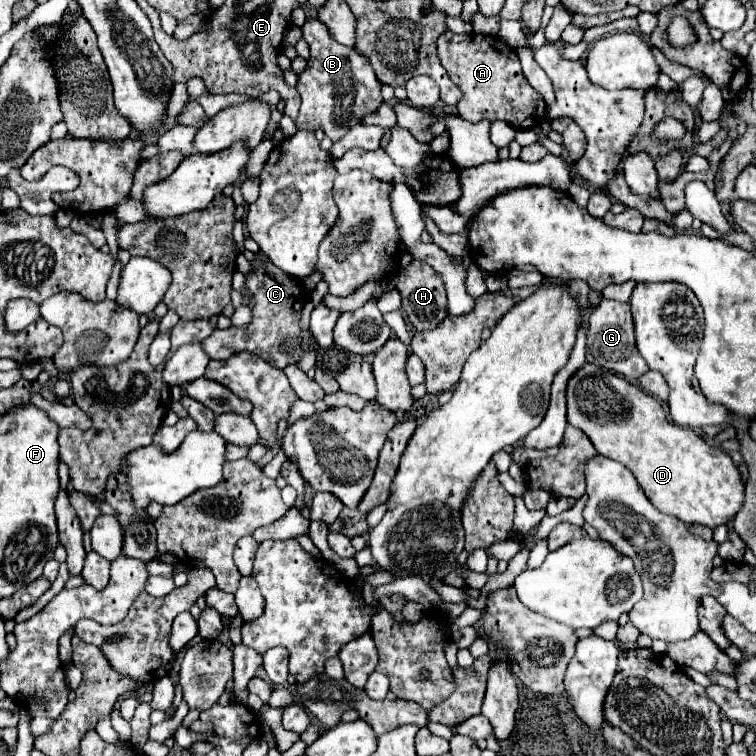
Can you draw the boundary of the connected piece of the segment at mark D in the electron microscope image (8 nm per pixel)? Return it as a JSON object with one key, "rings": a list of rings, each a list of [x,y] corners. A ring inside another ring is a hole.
{"rings":[[[586,362],[578,372],[572,374],[572,378],[568,380],[566,398],[568,398],[568,424],[580,428],[596,446],[598,454],[616,460],[624,464],[630,472],[634,472],[640,488],[646,492],[648,500],[660,512],[672,514],[686,524],[702,524],[708,528],[726,524],[736,516],[744,500],[744,482],[732,458],[720,448],[706,444],[694,430],[686,430],[672,424],[666,418],[656,398],[648,396],[638,386],[630,384],[628,380],[620,380],[620,376],[592,362]]]}

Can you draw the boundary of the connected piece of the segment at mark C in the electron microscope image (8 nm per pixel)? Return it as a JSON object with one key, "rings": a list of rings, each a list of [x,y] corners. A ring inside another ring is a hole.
{"rings":[[[254,262],[254,266],[256,272],[246,276],[246,286],[254,294],[254,308],[252,308],[254,320],[246,328],[236,328],[236,326],[230,326],[226,330],[216,328],[212,336],[208,336],[202,342],[202,348],[210,356],[210,360],[228,360],[234,352],[248,350],[252,354],[262,356],[276,368],[296,364],[310,342],[310,332],[302,332],[298,326],[302,306],[304,302],[308,302],[308,292],[302,288],[302,282],[298,278],[284,274],[272,264],[262,268],[258,262]]]}

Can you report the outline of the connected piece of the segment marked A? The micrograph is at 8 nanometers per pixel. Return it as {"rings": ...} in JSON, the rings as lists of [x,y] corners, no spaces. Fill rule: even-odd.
{"rings":[[[444,32],[438,38],[438,58],[440,58],[442,66],[446,68],[450,80],[462,90],[462,98],[456,104],[456,108],[458,108],[458,114],[464,120],[468,120],[468,122],[504,120],[504,122],[512,124],[516,130],[534,128],[534,126],[544,122],[546,104],[544,104],[542,96],[528,84],[514,48],[510,48],[498,36],[486,36],[486,34],[464,34],[464,36],[460,36],[460,34],[454,34],[454,32]]]}

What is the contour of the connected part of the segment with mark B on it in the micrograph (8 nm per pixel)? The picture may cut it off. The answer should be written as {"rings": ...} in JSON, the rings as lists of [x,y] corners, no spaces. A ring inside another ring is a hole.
{"rings":[[[308,18],[302,26],[302,38],[310,46],[310,60],[306,70],[298,76],[296,90],[300,92],[302,106],[296,118],[298,130],[318,130],[324,128],[326,136],[332,142],[338,142],[350,126],[358,124],[364,114],[374,112],[382,102],[380,82],[376,80],[374,68],[368,64],[368,58],[348,48],[336,40],[332,40],[328,26],[322,24],[318,18]],[[336,106],[338,106],[338,120],[336,120]]]}

